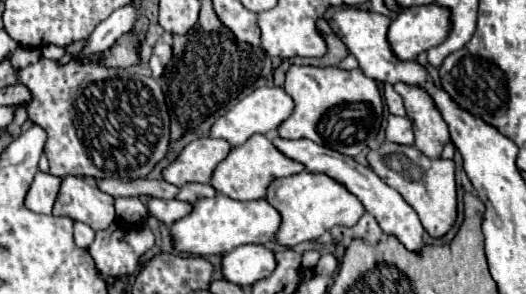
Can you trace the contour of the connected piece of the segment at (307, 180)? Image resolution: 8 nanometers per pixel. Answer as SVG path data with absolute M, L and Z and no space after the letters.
M302 171L290 177L274 179L274 183L268 187L266 195L268 203L276 207L282 215L282 225L278 231L276 241L280 245L292 247L302 241L318 239L324 231L342 225L342 227L354 227L358 219L364 215L364 207L356 195L352 195L340 181L328 177L326 173L312 173Z

